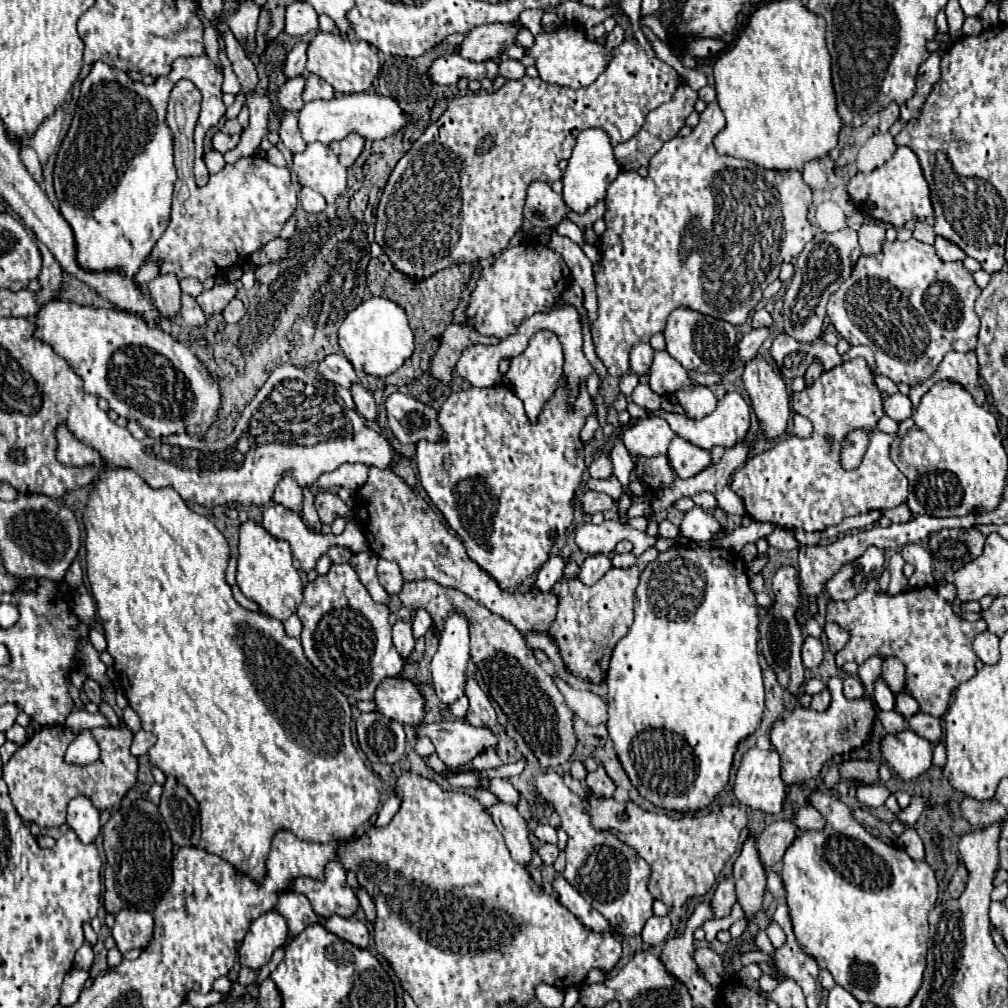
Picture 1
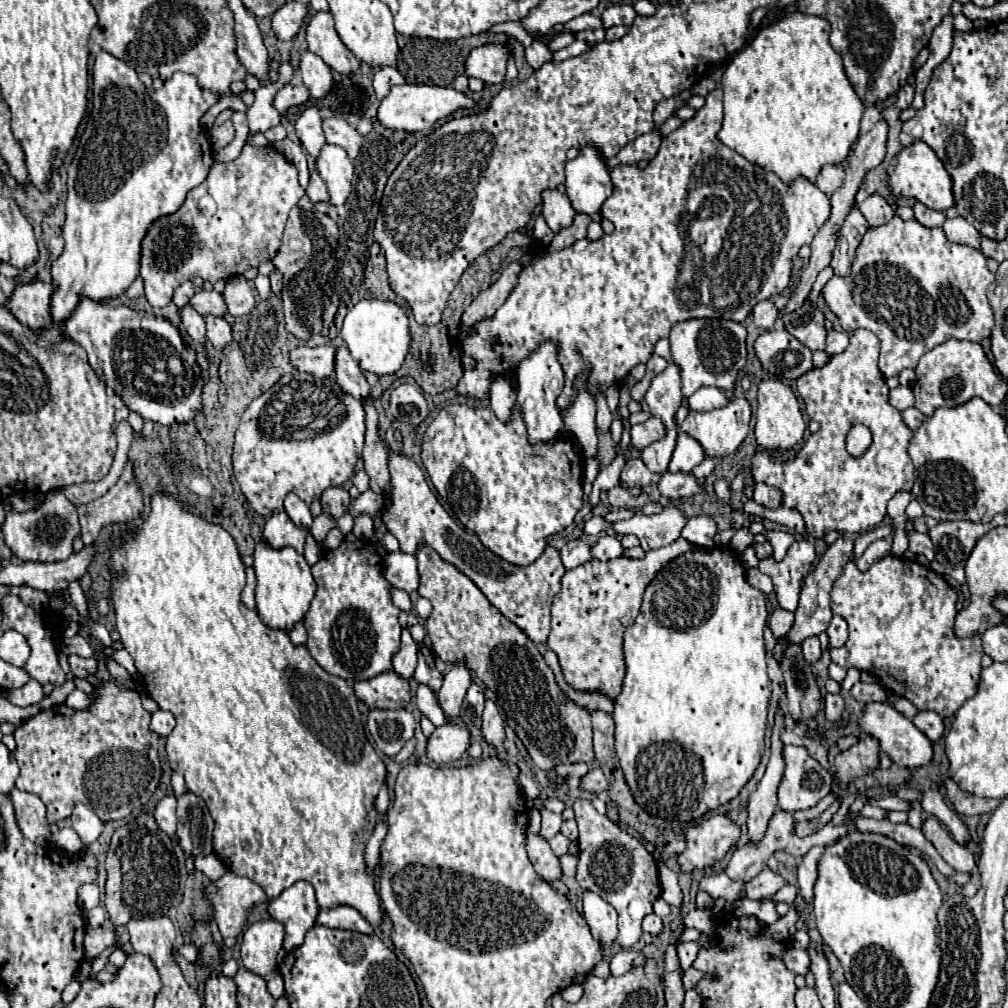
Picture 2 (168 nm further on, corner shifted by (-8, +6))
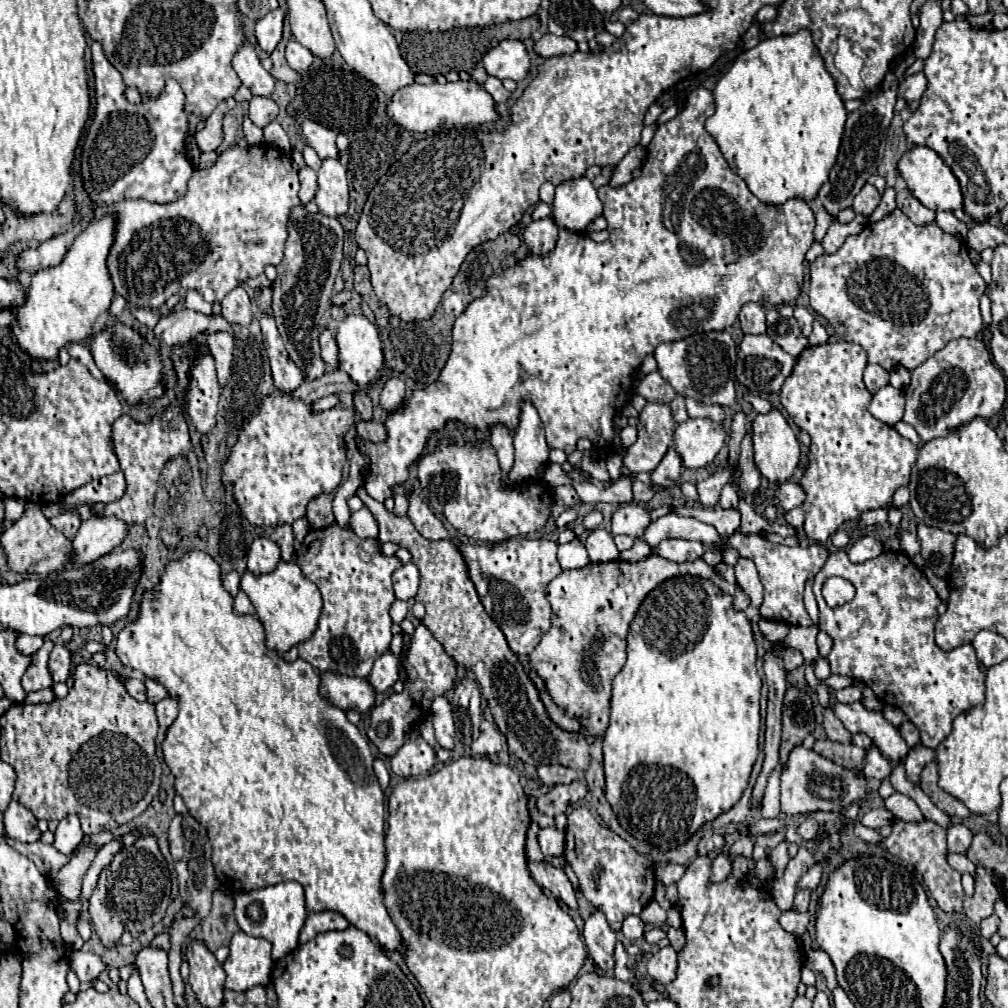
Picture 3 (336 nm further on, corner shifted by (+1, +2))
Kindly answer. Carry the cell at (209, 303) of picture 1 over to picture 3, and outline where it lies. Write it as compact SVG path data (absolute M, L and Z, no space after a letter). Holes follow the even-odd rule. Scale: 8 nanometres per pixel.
M178 310L174 314L164 316L156 328L154 336L166 344L176 346L190 338L200 336L202 332L230 332L232 324L222 316L204 316L194 310Z

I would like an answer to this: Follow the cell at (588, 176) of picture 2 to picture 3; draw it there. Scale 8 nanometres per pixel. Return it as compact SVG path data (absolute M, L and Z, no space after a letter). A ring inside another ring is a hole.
M588 178L562 182L556 188L552 218L558 228L584 234L594 218L602 214L602 202Z

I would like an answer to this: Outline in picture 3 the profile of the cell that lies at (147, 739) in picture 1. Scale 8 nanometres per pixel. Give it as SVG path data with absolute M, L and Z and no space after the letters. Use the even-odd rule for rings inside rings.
M166 696L164 700L156 702L156 712L158 712L158 722L160 726L170 726L176 720L178 714L178 700L172 696Z

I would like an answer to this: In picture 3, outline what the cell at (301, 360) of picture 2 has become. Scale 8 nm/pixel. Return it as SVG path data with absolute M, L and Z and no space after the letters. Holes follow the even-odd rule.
M262 314L260 326L262 326L262 338L264 338L262 342L264 342L264 348L266 348L270 366L272 366L274 386L280 392L290 392L290 390L298 388L304 380L304 374L300 372L300 368L296 368L296 364L292 364L292 360L290 360L290 356L282 344L280 332L274 324L274 318Z

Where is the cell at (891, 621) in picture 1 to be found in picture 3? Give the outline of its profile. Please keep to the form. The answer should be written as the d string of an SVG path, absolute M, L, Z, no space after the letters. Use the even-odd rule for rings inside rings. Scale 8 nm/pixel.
M838 550L830 554L822 570L814 576L812 590L820 608L820 630L830 634L834 640L834 648L828 656L832 674L856 678L870 686L882 704L900 708L908 716L908 720L920 730L924 746L938 748L938 744L952 732L952 722L956 716L968 712L974 706L984 704L984 672L978 666L972 644L958 646L950 652L944 652L934 644L934 622L938 618L936 608L940 600L934 588L924 578L922 570L916 564L912 564L904 552L888 550L874 560L852 564L848 560L846 550ZM830 576L840 576L852 582L856 588L856 596L844 606L830 608L822 598L822 584Z

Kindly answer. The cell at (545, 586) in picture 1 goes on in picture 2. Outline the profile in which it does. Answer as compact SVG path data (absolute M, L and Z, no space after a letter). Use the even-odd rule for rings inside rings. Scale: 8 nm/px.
M571 540L567 542L561 550L561 562L563 566L569 570L569 568L577 568L585 562L591 560L591 552L589 552L589 546L583 542L583 540Z

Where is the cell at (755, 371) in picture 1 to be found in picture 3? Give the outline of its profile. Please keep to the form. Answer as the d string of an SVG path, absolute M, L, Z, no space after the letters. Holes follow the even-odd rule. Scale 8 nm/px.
M772 408L768 414L758 414L752 422L752 440L754 440L754 462L760 474L768 482L786 482L794 476L794 470L800 462L800 442L796 440L786 416Z

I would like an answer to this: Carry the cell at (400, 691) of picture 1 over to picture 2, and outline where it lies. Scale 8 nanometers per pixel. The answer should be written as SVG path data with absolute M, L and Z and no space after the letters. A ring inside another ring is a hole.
M383 672L373 680L355 684L355 694L369 708L383 708L383 710L405 708L411 700L409 680L395 672Z

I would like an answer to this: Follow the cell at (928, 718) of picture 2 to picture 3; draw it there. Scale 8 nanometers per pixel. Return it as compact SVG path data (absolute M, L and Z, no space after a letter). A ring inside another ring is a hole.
M904 722L902 726L900 726L900 734L902 734L902 738L906 740L906 744L912 748L912 746L916 746L916 744L920 744L920 732L918 732L918 728L912 724L912 722Z

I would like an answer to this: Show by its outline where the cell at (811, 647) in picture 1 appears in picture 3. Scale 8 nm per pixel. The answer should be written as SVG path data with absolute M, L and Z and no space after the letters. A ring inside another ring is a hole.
M784 650L782 652L782 662L784 662L784 668L790 672L790 670L802 666L804 658L802 658L802 654L798 650Z

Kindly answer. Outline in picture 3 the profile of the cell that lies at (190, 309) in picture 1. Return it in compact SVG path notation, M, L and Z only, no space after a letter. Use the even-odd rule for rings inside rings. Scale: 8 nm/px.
M214 332L208 334L208 348L210 354L216 362L216 370L218 370L218 384L220 388L224 388L224 384L230 378L230 370L232 370L232 352L234 352L234 338L228 332Z

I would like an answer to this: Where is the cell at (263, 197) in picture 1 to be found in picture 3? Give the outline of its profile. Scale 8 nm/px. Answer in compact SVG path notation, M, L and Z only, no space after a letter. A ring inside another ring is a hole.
M270 144L248 148L232 146L218 156L212 168L194 170L192 178L188 180L186 194L182 198L168 204L156 204L144 198L136 198L96 208L90 218L84 218L78 224L70 226L64 234L22 250L16 258L16 268L20 272L26 270L34 274L38 270L58 266L64 260L68 246L90 222L100 220L104 216L116 216L114 244L110 248L106 264L110 280L114 284L114 292L124 296L128 304L136 308L158 308L172 294L178 294L180 288L200 292L202 298L210 304L220 302L232 288L244 284L246 278L262 274L268 264L278 266L282 262L284 242L288 238L286 224L292 208L300 206L298 188L298 172L294 170L290 158L278 148L272 148Z

